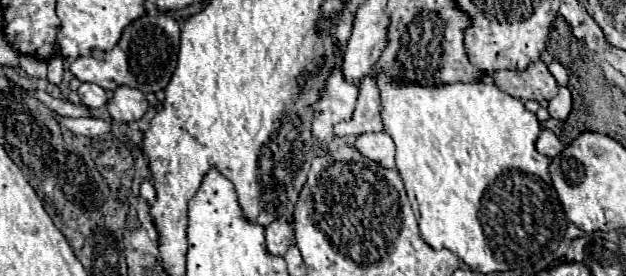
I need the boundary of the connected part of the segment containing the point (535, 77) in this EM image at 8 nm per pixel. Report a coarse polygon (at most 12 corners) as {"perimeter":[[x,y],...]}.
{"perimeter":[[542,59],[524,71],[490,73],[520,101],[550,101],[558,81]]}

